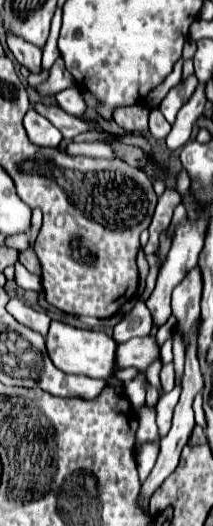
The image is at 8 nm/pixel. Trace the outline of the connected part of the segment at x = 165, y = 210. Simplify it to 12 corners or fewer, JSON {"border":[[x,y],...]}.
{"border":[[164,191],[158,199],[144,253],[158,249],[158,235],[170,225],[176,191]]}

